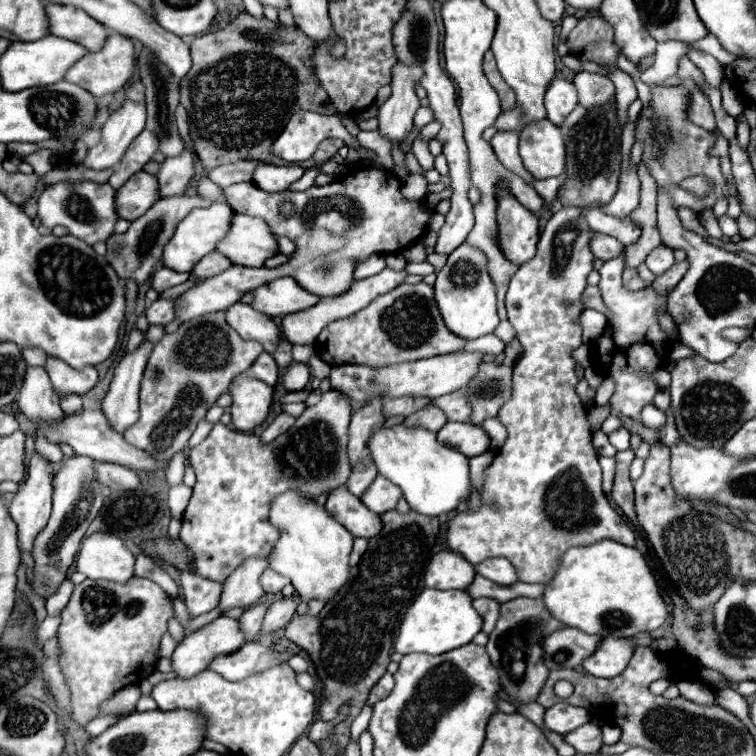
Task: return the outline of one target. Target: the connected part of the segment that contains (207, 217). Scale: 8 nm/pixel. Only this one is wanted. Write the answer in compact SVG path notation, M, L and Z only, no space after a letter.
M212 203L206 209L192 209L188 217L184 217L178 223L172 239L166 243L162 253L162 265L174 271L190 271L200 257L216 249L216 241L226 233L230 219L232 219L232 209L226 203Z

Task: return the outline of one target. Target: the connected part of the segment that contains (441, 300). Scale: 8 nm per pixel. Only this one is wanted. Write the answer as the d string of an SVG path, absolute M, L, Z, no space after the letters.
M462 243L450 253L434 283L434 295L448 329L468 341L492 333L500 323L496 313L496 285L488 273L488 257L478 247Z

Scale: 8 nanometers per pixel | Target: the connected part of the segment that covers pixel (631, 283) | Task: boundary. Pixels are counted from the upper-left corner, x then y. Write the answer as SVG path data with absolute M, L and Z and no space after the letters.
M626 269L624 275L622 275L622 283L624 283L624 287L626 287L628 291L638 291L638 289L648 287L648 283L644 283L644 281L638 277L636 269Z

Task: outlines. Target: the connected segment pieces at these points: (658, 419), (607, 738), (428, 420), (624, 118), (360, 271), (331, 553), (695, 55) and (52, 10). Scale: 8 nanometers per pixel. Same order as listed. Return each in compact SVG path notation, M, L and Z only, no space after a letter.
M646 405L642 409L642 421L644 421L644 425L648 425L652 429L660 429L664 425L664 419L666 419L664 413L660 409L656 409L654 405Z
M606 723L606 725L602 727L602 735L604 735L604 743L610 745L610 743L616 743L616 741L620 739L622 729L616 727L616 725L608 725L608 723Z
M426 405L424 409L420 409L420 411L416 411L414 415L410 415L410 417L406 417L406 425L422 425L424 429L430 429L430 431L438 431L438 429L442 429L444 427L444 423L448 421L448 417L444 415L444 411L442 409L438 409L436 405Z
M608 67L610 69L610 79L616 85L616 101L618 101L618 119L620 119L620 129L626 127L628 123L628 107L632 101L636 101L638 93L634 87L634 81L628 73L620 71L618 67Z
M372 255L372 257L368 257L364 263L358 265L354 277L356 277L356 279L366 279L366 277L372 277L372 275L380 273L384 267L386 267L384 255Z
M282 493L274 499L270 521L280 529L280 539L270 553L270 569L286 575L304 603L312 599L330 601L350 577L348 555L352 551L352 535L334 521L316 501L302 499L298 493Z
M690 51L688 59L704 73L706 83L712 89L720 89L720 85L724 81L724 65L718 59L714 59L712 55L708 55L704 51Z
M48 3L46 5L46 19L50 35L64 37L84 45L88 51L96 51L104 45L104 37L108 35L104 25L96 19L88 17L82 9L62 3Z

